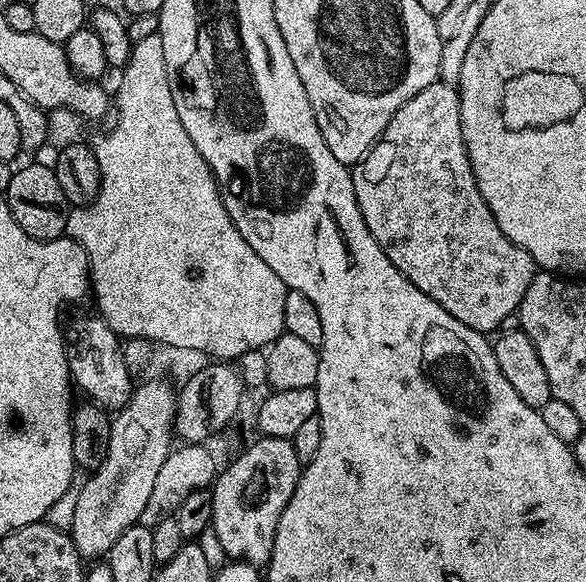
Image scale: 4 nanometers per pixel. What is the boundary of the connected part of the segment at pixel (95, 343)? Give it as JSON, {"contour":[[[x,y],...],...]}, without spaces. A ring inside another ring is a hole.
{"contour":[[[90,312],[81,314],[64,323],[63,337],[67,343],[65,355],[69,365],[69,377],[72,385],[85,393],[88,401],[109,412],[118,412],[131,400],[135,389],[134,375],[130,374],[124,352],[122,339],[111,329],[100,314]]]}

